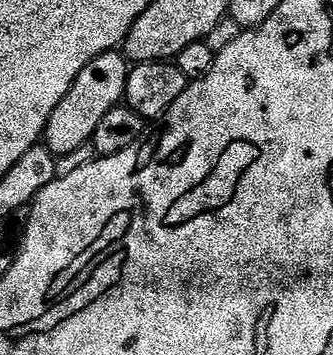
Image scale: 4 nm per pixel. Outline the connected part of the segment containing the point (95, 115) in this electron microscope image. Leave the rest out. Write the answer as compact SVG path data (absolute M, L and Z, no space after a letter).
M119 50L107 51L90 61L90 65L78 73L74 85L70 85L70 93L58 101L58 109L50 113L44 130L43 146L49 147L57 157L72 155L84 146L87 148L102 117L106 117L110 109L121 106L129 70L129 60Z

